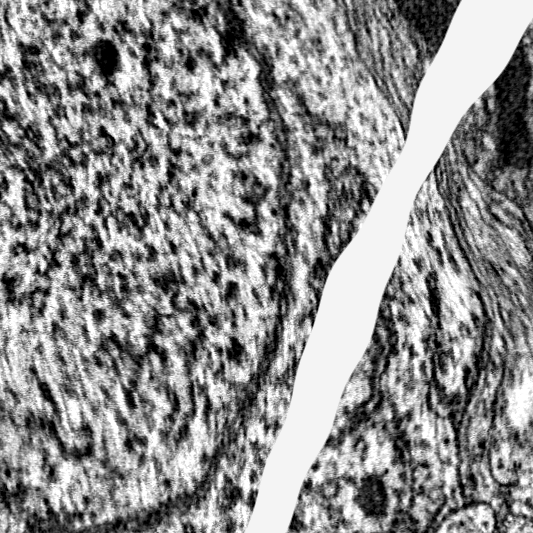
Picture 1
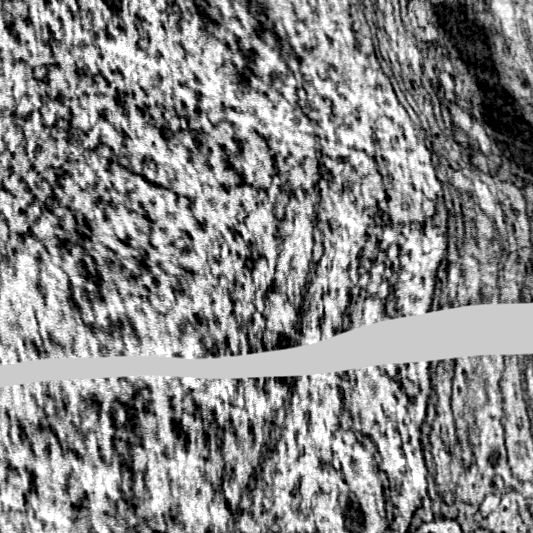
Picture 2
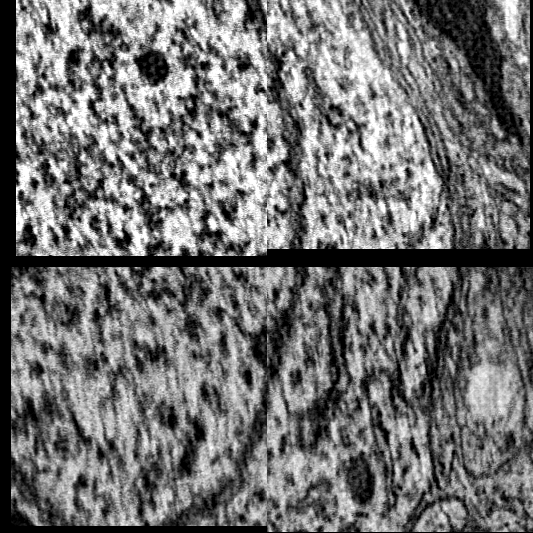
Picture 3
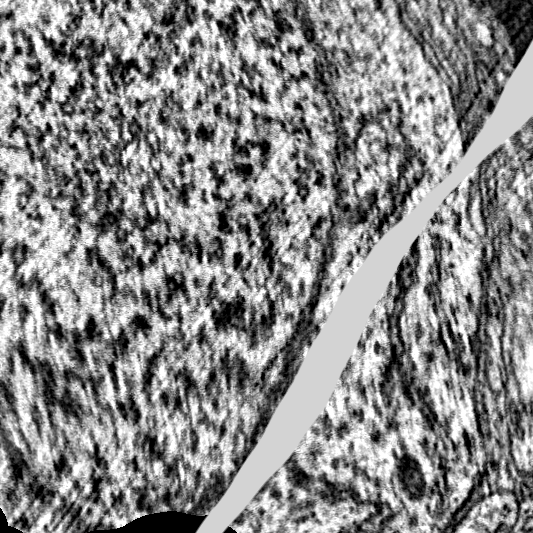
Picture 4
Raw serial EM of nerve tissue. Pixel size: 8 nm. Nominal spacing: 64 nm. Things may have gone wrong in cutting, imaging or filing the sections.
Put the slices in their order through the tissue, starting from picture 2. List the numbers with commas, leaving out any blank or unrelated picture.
2, 4, 1, 3

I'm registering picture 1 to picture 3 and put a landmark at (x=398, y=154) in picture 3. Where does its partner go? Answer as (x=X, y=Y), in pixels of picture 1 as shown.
(x=382, y=158)

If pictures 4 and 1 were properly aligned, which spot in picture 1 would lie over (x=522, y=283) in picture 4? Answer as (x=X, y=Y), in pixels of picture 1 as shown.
(x=524, y=330)

